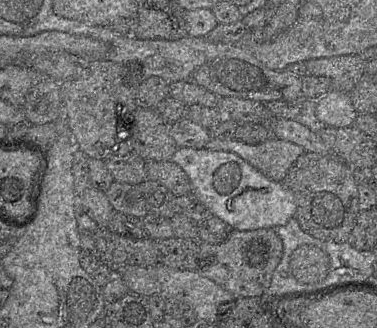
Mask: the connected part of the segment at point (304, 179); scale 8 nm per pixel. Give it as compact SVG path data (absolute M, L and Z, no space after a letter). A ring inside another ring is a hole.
M304 152L290 166L282 183L291 190L295 198L297 219L301 229L323 241L347 242L354 228L359 211L358 172L334 154L321 155Z

